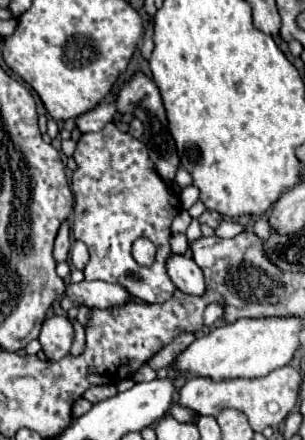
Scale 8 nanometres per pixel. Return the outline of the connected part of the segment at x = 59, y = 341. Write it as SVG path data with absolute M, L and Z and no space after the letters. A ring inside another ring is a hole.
M51 317L43 323L39 343L43 347L43 353L49 361L59 361L65 355L69 355L71 343L73 343L73 323L67 317Z

